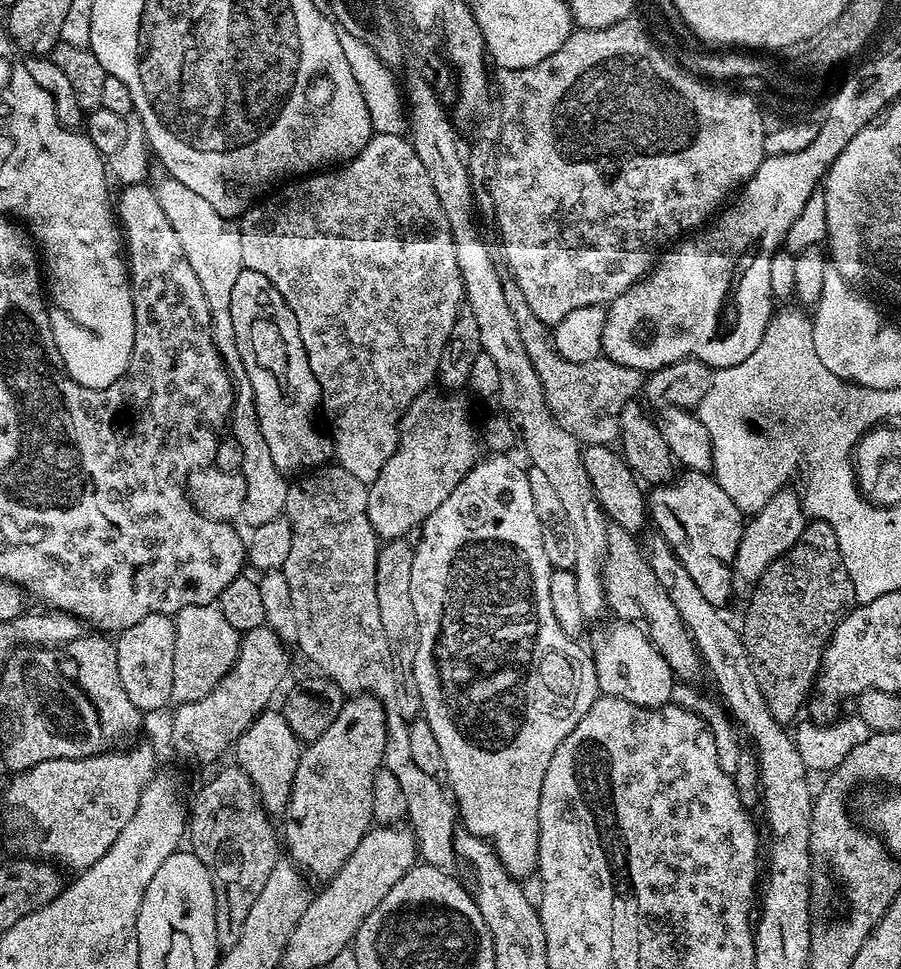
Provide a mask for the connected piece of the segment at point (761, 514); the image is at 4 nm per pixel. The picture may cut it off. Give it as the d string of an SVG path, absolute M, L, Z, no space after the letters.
M788 486L781 488L774 494L774 498L770 498L770 502L766 502L766 506L762 506L762 510L754 513L745 523L744 533L740 539L740 545L736 548L734 561L734 572L739 579L741 576L749 582L759 580L766 569L779 556L785 556L790 546L794 546L794 542L798 542L798 538L804 533L806 513L802 496L799 491L791 492L790 489L791 487Z

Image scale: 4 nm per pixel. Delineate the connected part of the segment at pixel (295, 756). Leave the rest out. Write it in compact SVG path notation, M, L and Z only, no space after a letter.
M272 711L261 712L252 721L252 725L236 739L234 764L235 767L242 769L247 774L250 782L254 782L254 790L269 817L280 818L283 817L286 806L290 802L294 774L298 770L302 744L297 740L294 730L290 730L283 711Z

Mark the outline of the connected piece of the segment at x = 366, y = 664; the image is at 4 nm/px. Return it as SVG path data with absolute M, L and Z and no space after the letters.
M321 466L299 478L293 479L286 490L285 513L292 527L290 538L290 555L287 556L283 566L286 574L286 582L290 585L290 602L294 605L294 622L298 626L298 638L295 647L312 664L317 664L319 671L329 677L343 690L345 697L363 696L365 694L376 696L385 702L395 701L396 698L396 667L390 650L390 642L386 642L386 630L382 630L382 614L378 610L378 594L376 593L376 554L378 551L378 537L376 531L370 526L370 520L366 514L366 502L368 501L368 485L358 482L350 470L339 466Z

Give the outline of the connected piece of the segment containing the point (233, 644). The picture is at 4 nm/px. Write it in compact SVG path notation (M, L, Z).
M219 603L202 606L186 606L176 613L176 633L174 634L174 686L172 700L177 705L189 704L198 698L206 698L210 690L227 672L238 658L241 633L226 622Z

